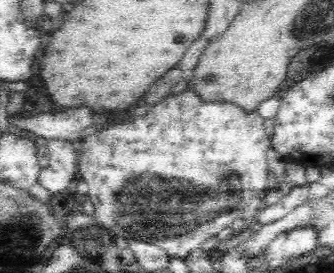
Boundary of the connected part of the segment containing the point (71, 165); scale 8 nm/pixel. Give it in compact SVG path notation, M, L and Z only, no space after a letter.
M47 140L45 148L49 152L49 166L44 167L38 174L38 183L49 192L55 194L67 188L73 180L78 166L76 150L71 142L63 140Z

